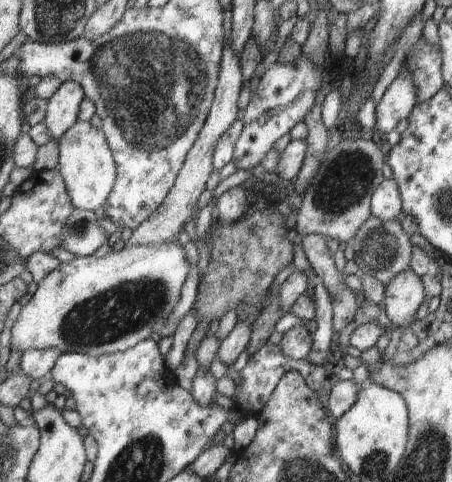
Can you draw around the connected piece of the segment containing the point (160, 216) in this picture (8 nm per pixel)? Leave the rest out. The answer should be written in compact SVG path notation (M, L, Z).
M231 39L222 50L220 63L220 74L218 84L214 93L212 106L207 114L204 126L201 128L193 147L189 150L179 173L177 174L173 187L169 190L163 203L149 217L132 231L131 237L127 239L124 247L137 247L137 245L163 245L178 239L181 227L191 221L195 216L194 209L199 201L199 196L206 189L207 179L214 172L213 156L219 139L225 130L237 119L239 107L237 101L243 84L243 75L239 67L240 56L231 47Z

